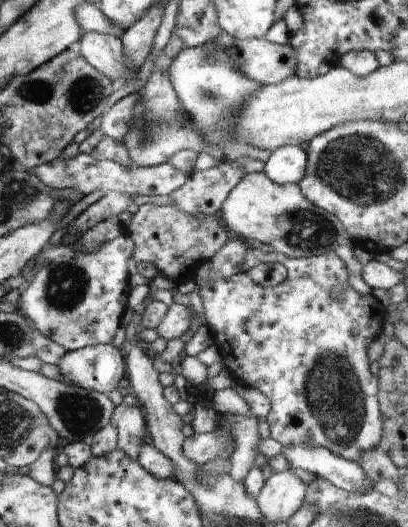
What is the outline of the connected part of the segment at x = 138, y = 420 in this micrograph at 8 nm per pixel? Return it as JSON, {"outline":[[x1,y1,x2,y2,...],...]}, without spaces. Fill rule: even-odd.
{"outline":[[115,406,110,421,118,433,118,448,123,450,131,460,137,461,139,450,143,444,151,444,147,440,145,418,139,406]]}

